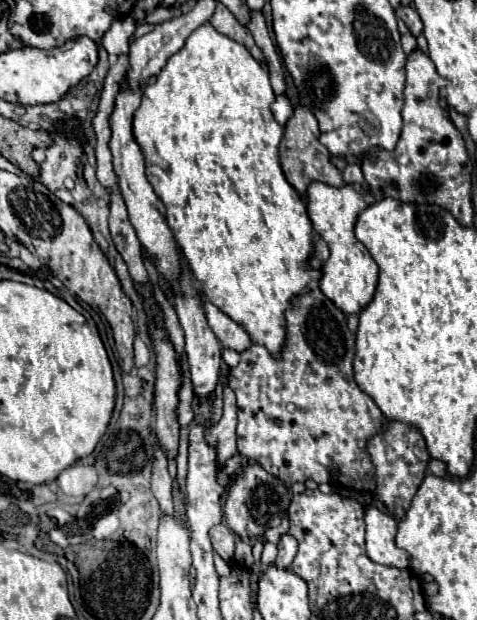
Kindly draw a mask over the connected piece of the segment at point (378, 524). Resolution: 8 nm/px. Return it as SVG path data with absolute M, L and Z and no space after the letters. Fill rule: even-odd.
M373 507L365 511L367 555L371 561L387 567L409 569L409 553L395 545L397 521Z

